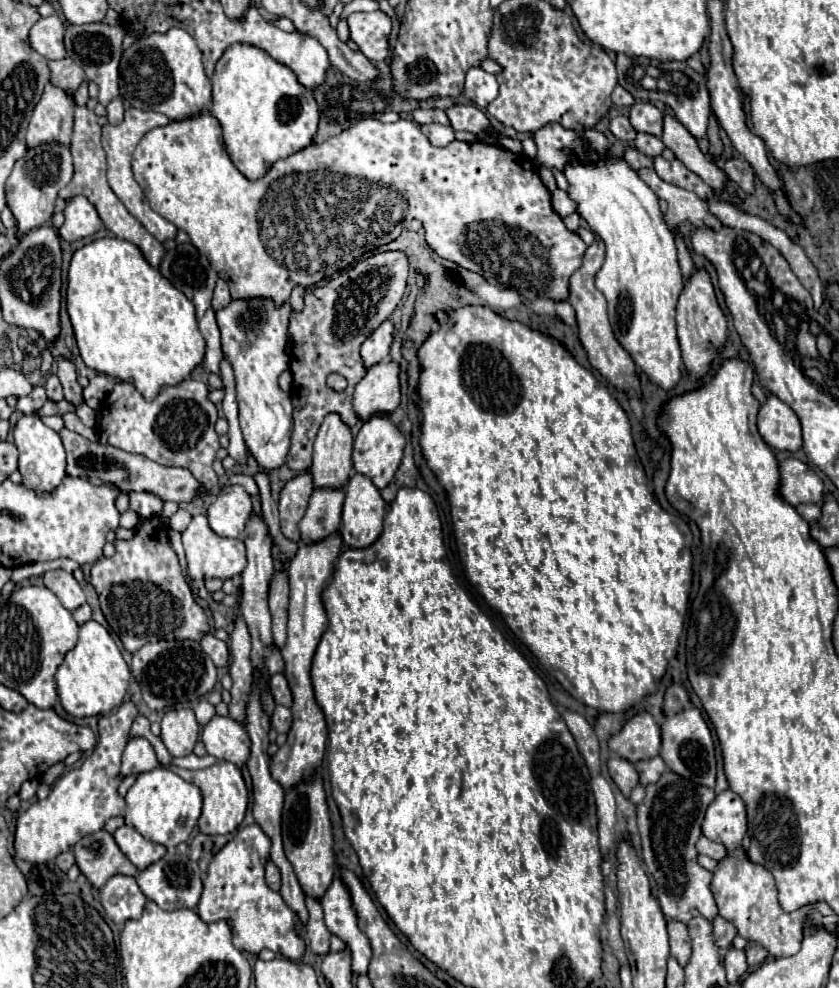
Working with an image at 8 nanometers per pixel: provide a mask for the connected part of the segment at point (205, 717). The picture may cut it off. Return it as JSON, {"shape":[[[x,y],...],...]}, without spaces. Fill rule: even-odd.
{"shape":[[[203,698],[199,704],[197,704],[197,708],[195,708],[195,716],[197,716],[197,720],[201,722],[201,724],[207,724],[211,718],[213,718],[213,714],[215,714],[215,708]]]}

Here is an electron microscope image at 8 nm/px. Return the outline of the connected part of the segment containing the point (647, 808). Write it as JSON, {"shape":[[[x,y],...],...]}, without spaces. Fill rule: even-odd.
{"shape":[[[665,772],[659,782],[649,784],[643,804],[637,806],[637,824],[643,838],[643,858],[657,888],[657,898],[667,920],[679,920],[689,926],[693,912],[713,922],[717,914],[715,898],[709,890],[711,872],[697,866],[695,842],[701,834],[701,822],[715,792],[681,778],[675,772]]]}

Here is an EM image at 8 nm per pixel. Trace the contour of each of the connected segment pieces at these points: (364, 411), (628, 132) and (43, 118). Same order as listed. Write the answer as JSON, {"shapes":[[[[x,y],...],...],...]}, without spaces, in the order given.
{"shapes":[[[[387,360],[367,368],[365,378],[357,384],[353,408],[359,418],[367,420],[375,412],[393,414],[401,402],[399,362]]],[[[615,116],[615,118],[611,120],[609,128],[611,128],[611,132],[613,132],[617,138],[621,138],[623,142],[633,142],[635,136],[637,136],[637,132],[635,132],[635,128],[631,126],[631,122],[629,122],[627,116]]],[[[47,82],[45,92],[39,104],[33,110],[29,128],[27,128],[27,146],[35,148],[43,142],[71,142],[71,128],[73,128],[73,110],[75,102],[57,86]]]]}

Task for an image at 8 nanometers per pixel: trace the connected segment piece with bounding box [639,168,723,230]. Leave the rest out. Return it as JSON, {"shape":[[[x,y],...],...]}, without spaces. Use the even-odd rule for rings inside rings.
{"shape":[[[639,170],[639,176],[653,188],[653,192],[667,200],[669,204],[669,210],[665,214],[667,218],[667,226],[673,228],[675,224],[683,222],[683,220],[689,220],[691,224],[695,224],[697,228],[703,226],[703,228],[711,228],[711,230],[721,230],[723,224],[721,220],[709,210],[709,202],[699,198],[695,192],[687,192],[675,184],[669,184],[669,182],[663,182],[655,170]]]}

